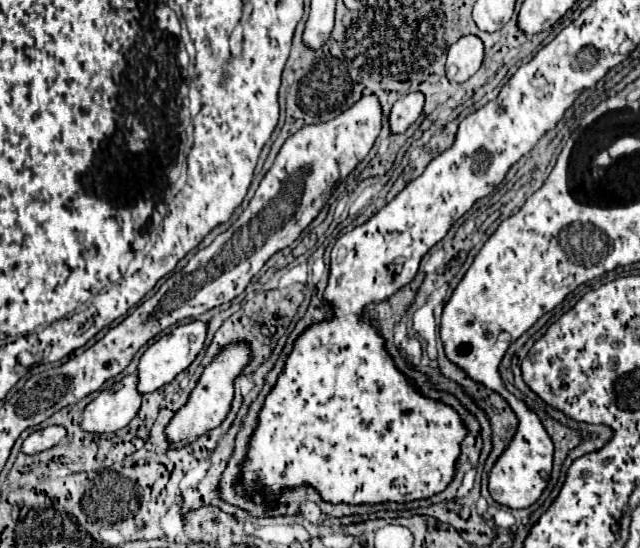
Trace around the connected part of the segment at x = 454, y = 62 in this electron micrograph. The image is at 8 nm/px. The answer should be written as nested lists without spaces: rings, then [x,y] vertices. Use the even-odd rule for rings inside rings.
[[[477,36],[459,38],[447,54],[445,74],[449,82],[465,82],[469,80],[481,66],[483,60],[483,42]]]

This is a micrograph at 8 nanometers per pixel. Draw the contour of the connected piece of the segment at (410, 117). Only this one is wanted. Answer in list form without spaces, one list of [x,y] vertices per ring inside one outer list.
[[[413,92],[397,100],[391,108],[389,114],[389,124],[391,124],[391,134],[403,134],[421,114],[423,110],[423,94]]]

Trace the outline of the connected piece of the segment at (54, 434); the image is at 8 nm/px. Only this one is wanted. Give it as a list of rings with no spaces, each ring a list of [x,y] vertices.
[[[47,426],[43,430],[33,432],[25,442],[23,442],[23,452],[25,454],[37,454],[43,450],[49,450],[53,446],[57,446],[63,438],[67,436],[67,430],[63,426]]]

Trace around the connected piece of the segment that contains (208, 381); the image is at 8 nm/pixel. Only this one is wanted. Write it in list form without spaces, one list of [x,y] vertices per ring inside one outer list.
[[[233,344],[227,346],[203,372],[201,380],[197,382],[197,388],[191,392],[187,404],[175,414],[175,418],[171,420],[171,424],[167,426],[167,438],[171,442],[171,446],[183,446],[199,436],[203,436],[205,432],[209,432],[211,428],[219,426],[221,420],[227,416],[231,400],[233,400],[233,378],[241,372],[241,368],[249,362],[249,350],[245,344]]]

